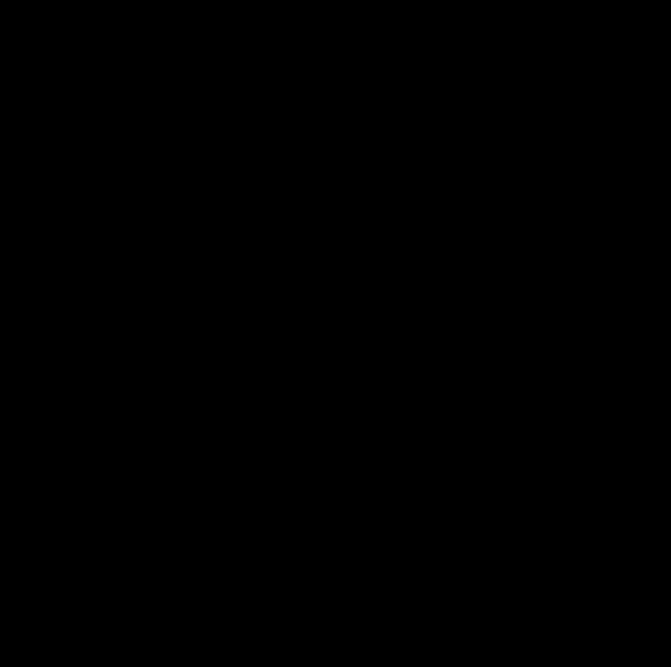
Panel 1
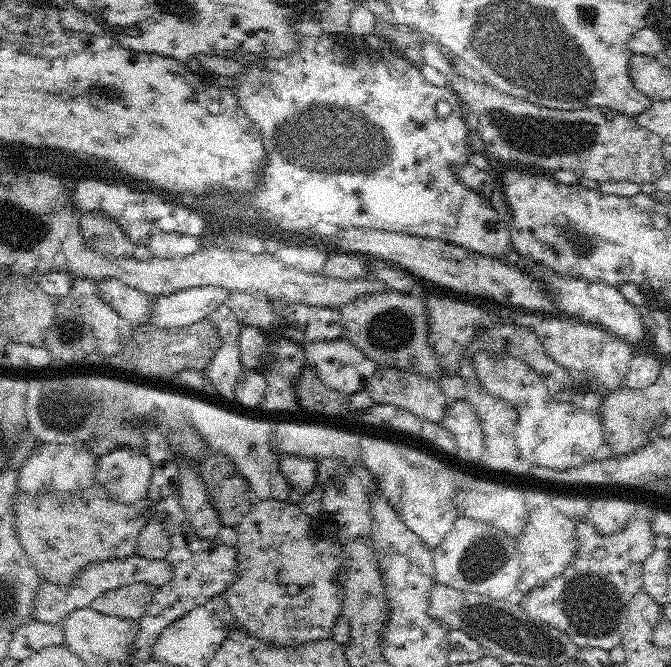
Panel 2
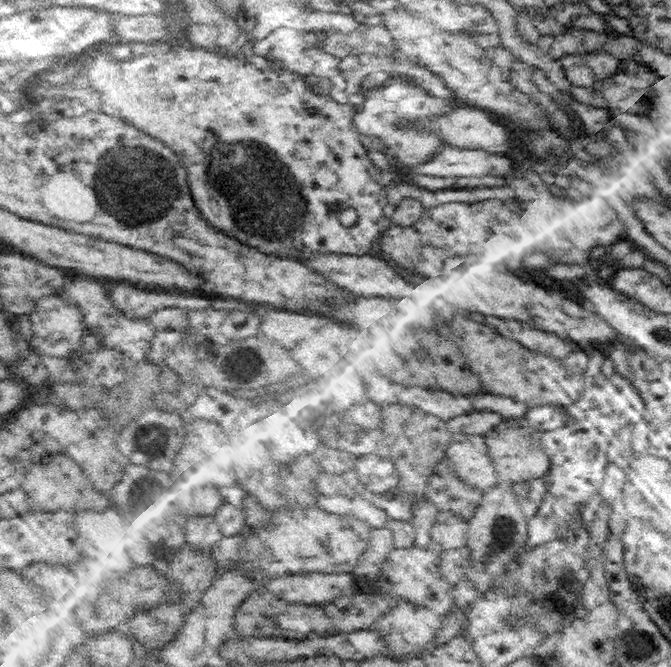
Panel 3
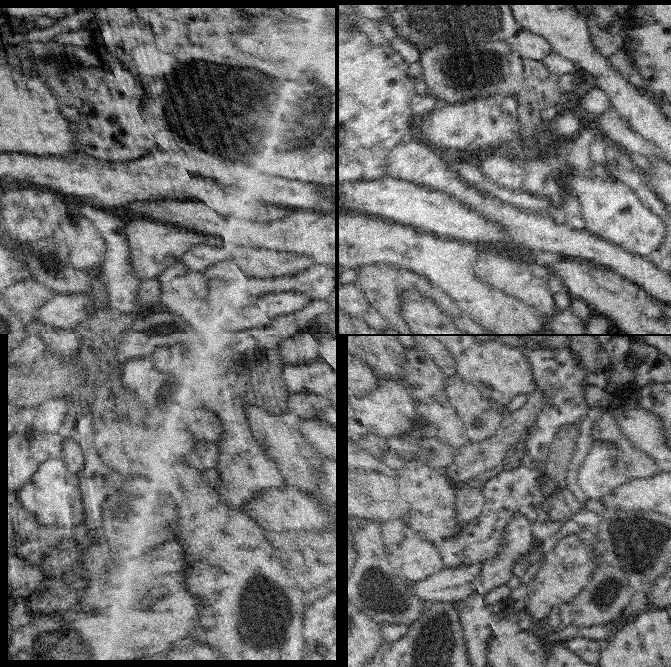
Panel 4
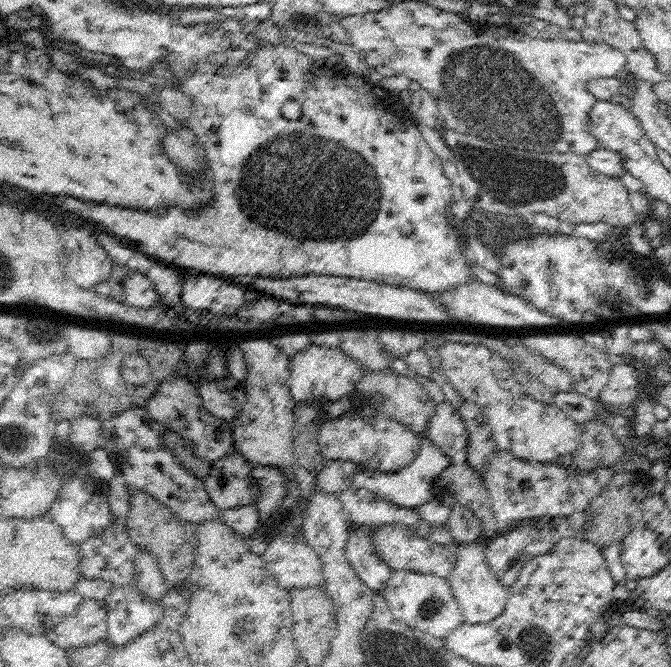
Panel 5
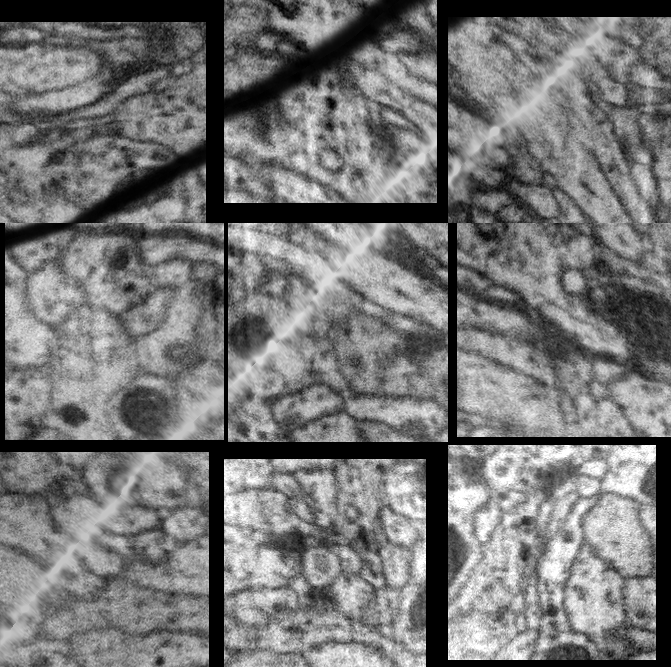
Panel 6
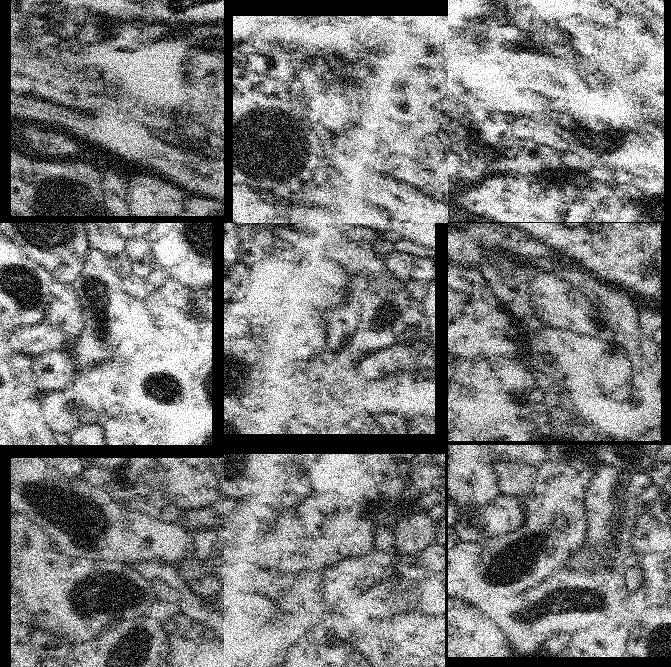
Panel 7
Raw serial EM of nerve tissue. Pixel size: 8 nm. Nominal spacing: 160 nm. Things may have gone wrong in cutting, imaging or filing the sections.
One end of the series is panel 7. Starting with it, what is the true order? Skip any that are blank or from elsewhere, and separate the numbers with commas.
7, 6, 3, 4, 5, 2

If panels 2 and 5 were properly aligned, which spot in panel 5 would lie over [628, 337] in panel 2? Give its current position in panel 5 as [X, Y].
[598, 342]

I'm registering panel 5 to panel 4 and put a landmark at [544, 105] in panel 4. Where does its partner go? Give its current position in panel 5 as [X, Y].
[602, 214]

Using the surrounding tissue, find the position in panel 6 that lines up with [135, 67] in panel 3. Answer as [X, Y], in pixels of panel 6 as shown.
[158, 94]

